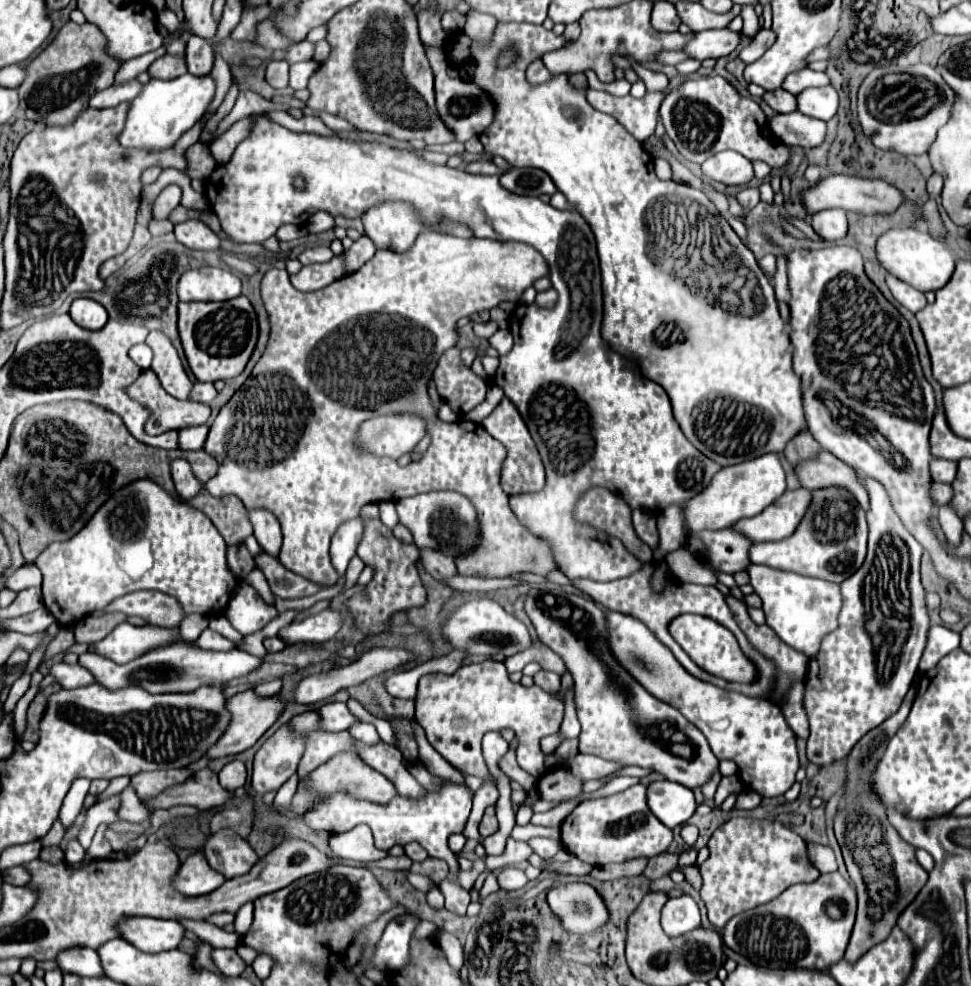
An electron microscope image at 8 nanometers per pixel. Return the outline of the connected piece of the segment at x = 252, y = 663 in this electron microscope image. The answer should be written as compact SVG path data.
M175 643L169 647L153 649L131 663L117 665L109 659L103 659L95 653L83 653L79 655L79 665L91 671L95 681L105 685L107 689L123 689L127 685L139 685L149 693L189 693L195 691L203 685L217 685L221 687L223 683L247 675L249 671L261 667L263 659L255 657L243 649L233 649L233 651L203 651L197 649L191 643Z

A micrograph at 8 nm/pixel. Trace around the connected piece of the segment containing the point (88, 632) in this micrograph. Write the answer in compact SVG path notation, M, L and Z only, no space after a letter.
M107 613L101 617L85 617L77 623L75 641L87 643L87 645L93 641L101 641L123 621L127 621L127 615L123 615L123 613Z

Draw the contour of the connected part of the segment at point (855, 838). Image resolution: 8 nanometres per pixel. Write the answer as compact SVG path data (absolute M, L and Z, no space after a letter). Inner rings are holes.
M911 687L909 693L905 695L901 709L893 717L889 717L885 723L881 723L879 727L865 733L847 757L845 793L843 793L841 805L833 819L835 837L841 845L845 865L851 875L851 881L857 887L857 899L859 899L857 921L855 921L851 941L845 951L847 963L855 963L873 945L885 941L891 933L891 927L897 923L897 917L903 913L903 909L915 899L915 895L927 883L927 871L917 863L917 857L915 857L917 849L913 845L907 845L907 841L899 837L897 829L889 825L887 813L883 813L883 805L867 797L867 777L875 773L875 763L879 763L879 757L883 757L891 735L907 719L913 699L915 699L915 689Z

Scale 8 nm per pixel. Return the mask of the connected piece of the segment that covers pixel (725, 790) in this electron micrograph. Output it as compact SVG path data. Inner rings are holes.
M733 775L733 777L723 777L721 783L719 783L719 787L717 787L717 793L715 793L715 805L721 805L723 799L725 799L727 795L731 795L733 791L735 791L735 793L741 793L741 791L743 791L743 783L737 779L737 775Z

